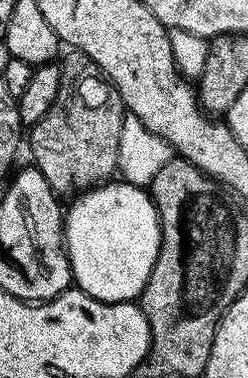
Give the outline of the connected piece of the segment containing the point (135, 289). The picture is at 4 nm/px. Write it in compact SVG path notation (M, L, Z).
M113 179L74 196L72 201L73 206L70 209L68 206L63 217L63 232L65 252L69 254L69 268L73 270L76 288L97 301L132 302L140 298L161 246L161 221L157 217L153 198L140 185L131 185L124 179Z

